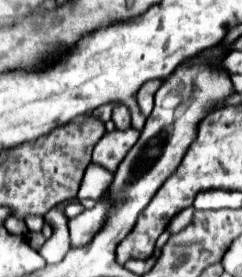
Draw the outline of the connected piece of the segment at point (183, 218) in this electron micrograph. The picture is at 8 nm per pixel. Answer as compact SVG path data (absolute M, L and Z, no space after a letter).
M190 206L190 208L184 208L182 212L178 212L178 214L170 220L170 224L166 226L166 230L168 230L170 234L178 234L178 232L182 232L186 226L192 224L192 218L194 218L194 208L192 208L192 206Z

